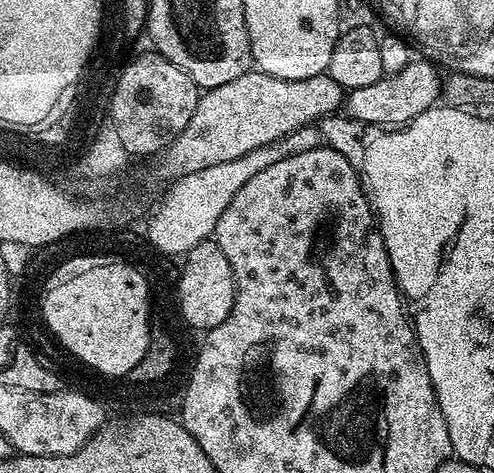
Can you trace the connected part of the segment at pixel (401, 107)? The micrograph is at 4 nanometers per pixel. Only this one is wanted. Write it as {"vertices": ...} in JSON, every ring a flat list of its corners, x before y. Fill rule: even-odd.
{"vertices":[[424,57,413,58,412,62,393,75,385,75,383,79,374,81,374,85,362,85,362,89,348,91,346,95,346,114,349,119,357,119,359,123,367,125,372,129,396,129,401,125,410,122,414,117,426,113,426,109,437,106,440,99,442,86,441,76,438,74,438,67,435,63,429,62]]}

